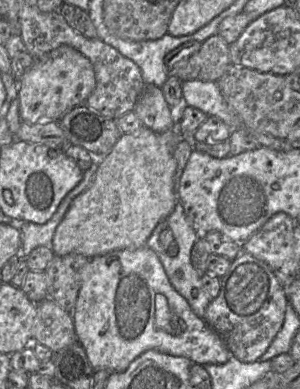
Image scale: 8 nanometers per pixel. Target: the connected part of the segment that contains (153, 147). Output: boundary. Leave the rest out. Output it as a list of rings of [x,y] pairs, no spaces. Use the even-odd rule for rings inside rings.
[[[177,116],[175,127],[163,134],[155,133],[145,126],[135,133],[123,133],[111,151],[102,157],[91,184],[72,201],[57,226],[51,245],[54,254],[63,256],[77,253],[93,258],[112,251],[146,246],[154,228],[166,220],[178,202],[175,180],[177,163],[173,150],[183,138],[179,132]]]

